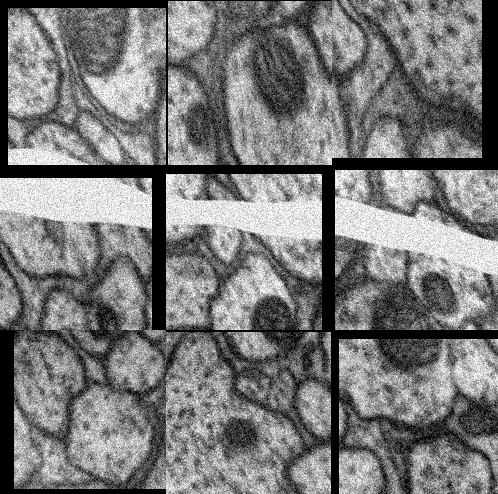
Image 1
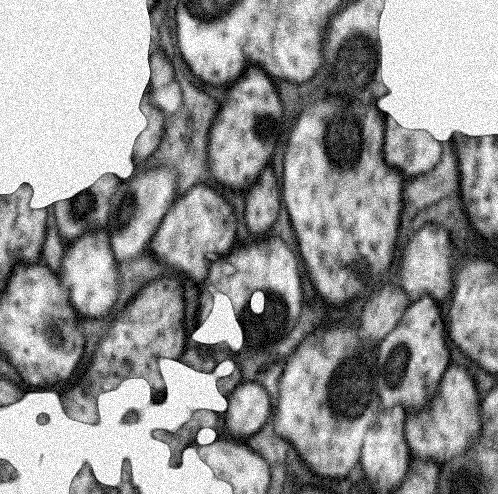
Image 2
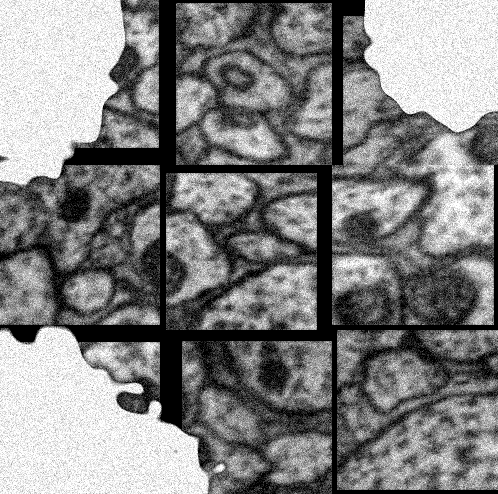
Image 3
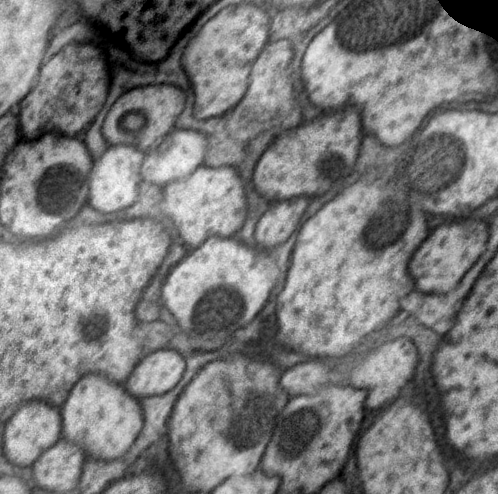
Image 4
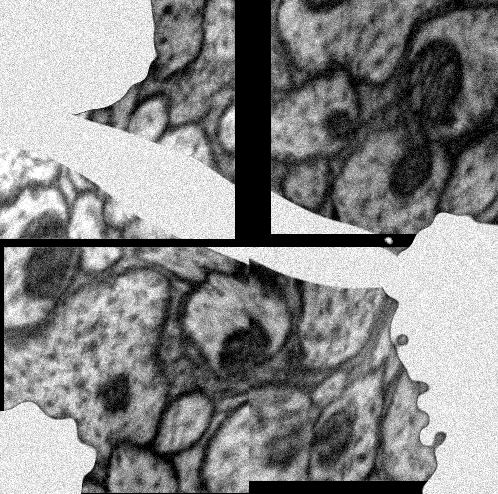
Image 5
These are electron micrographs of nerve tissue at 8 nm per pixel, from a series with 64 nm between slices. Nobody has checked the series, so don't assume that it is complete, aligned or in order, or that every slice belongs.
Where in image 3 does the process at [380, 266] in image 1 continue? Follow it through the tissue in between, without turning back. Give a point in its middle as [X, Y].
[230, 418]

